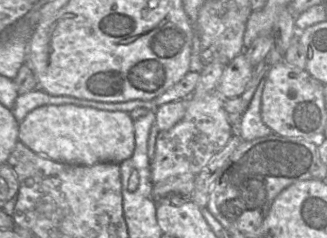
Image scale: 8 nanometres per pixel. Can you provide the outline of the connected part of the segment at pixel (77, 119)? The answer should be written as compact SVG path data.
M74 104L43 105L19 123L18 140L33 152L63 164L120 164L135 150L134 120L128 112L106 111Z

